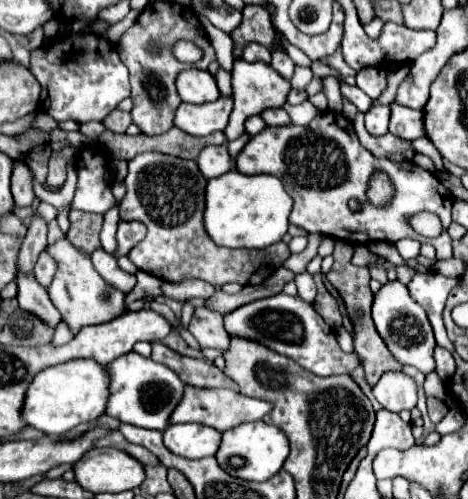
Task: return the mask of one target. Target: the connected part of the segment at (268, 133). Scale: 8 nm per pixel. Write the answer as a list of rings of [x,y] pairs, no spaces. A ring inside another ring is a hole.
[[[326,112],[308,126],[290,124],[288,128],[264,128],[260,134],[252,136],[244,150],[236,156],[236,170],[242,174],[278,176],[294,200],[290,224],[300,226],[306,232],[320,232],[352,244],[366,244],[374,240],[394,244],[400,238],[414,238],[432,244],[438,252],[438,260],[452,258],[452,238],[446,232],[452,222],[452,194],[448,196],[442,182],[414,162],[392,162],[388,158],[372,156],[372,152],[356,140],[352,122],[342,114]],[[374,168],[390,172],[396,188],[396,194],[386,208],[376,208],[364,198],[366,182]],[[350,198],[360,200],[362,210],[350,210]],[[420,212],[434,212],[442,220],[444,232],[438,238],[424,238],[410,226],[410,216]]]

